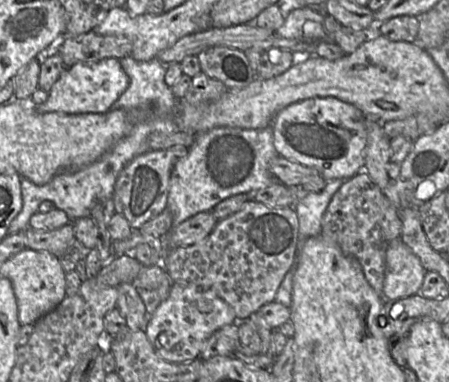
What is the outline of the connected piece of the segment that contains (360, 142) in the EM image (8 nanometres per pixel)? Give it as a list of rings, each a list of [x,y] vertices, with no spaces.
[[[314,97],[288,105],[272,123],[273,145],[279,156],[315,169],[326,181],[348,180],[363,171],[367,145],[366,116],[335,97]]]

